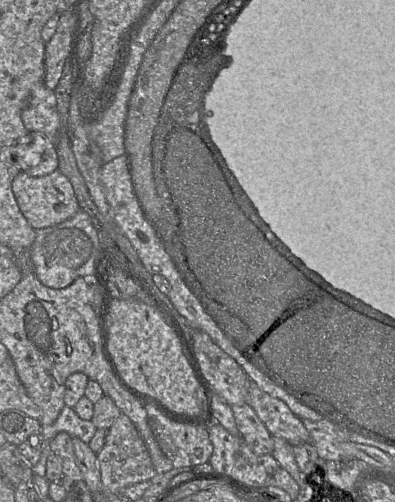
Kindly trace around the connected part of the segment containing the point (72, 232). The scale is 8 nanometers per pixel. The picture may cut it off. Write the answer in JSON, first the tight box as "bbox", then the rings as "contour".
{"bbox":[31,209,113,289],"contour":[[[79,209],[71,218],[54,226],[36,230],[31,247],[31,259],[38,280],[45,286],[61,289],[69,286],[78,277],[93,276],[95,280],[111,263],[113,251],[107,246],[108,230],[95,226],[91,216]]]}

